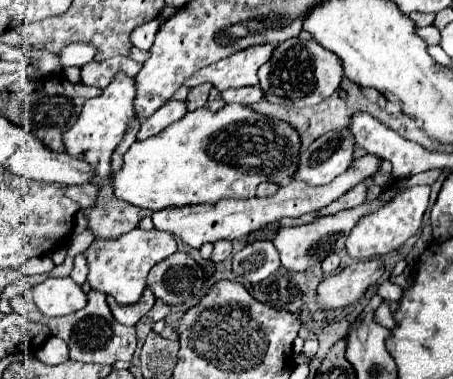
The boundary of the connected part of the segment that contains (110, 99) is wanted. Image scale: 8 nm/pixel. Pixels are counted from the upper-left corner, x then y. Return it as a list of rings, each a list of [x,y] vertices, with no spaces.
[[[119,72],[113,78],[113,82],[103,90],[101,96],[87,100],[87,104],[79,114],[79,120],[73,124],[71,130],[67,130],[67,136],[63,136],[67,152],[79,160],[85,160],[95,170],[91,178],[91,184],[95,186],[99,186],[99,182],[109,176],[111,154],[115,152],[117,144],[123,140],[125,132],[129,130],[131,120],[137,118],[135,96],[137,96],[135,78],[129,78],[125,72]]]

